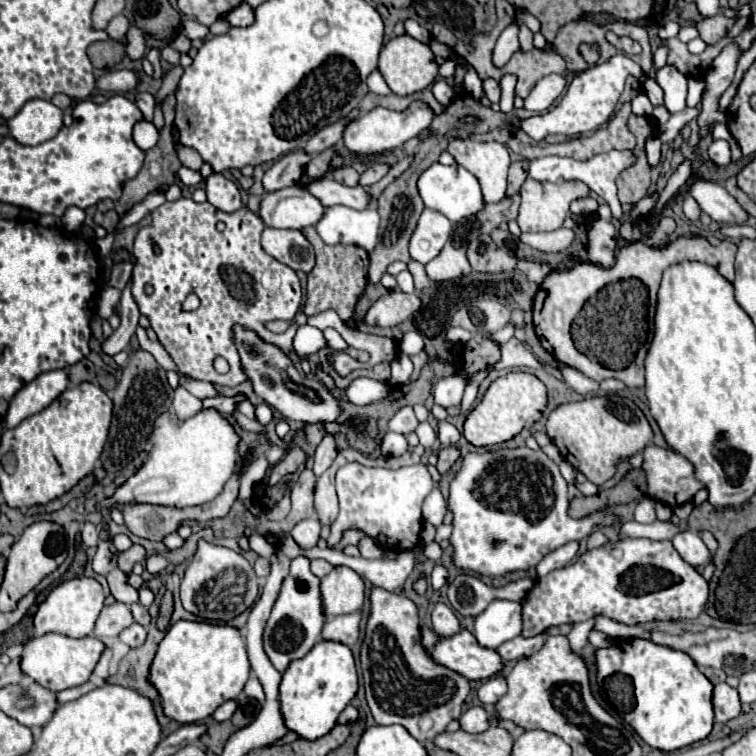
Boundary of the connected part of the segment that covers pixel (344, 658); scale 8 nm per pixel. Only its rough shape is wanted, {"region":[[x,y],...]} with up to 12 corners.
{"region":[[318,641],[280,683],[284,725],[328,735],[358,691],[350,649]]}

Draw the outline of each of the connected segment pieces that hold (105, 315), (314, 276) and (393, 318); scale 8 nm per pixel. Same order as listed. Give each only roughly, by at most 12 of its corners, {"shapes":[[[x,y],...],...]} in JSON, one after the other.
{"shapes":[[[108,286],[98,297],[98,315],[106,321],[116,310],[121,291]],[[316,227],[306,317],[334,309],[352,319],[366,287],[368,255],[330,247]],[[382,295],[366,313],[368,325],[394,327],[422,307],[420,295]]]}

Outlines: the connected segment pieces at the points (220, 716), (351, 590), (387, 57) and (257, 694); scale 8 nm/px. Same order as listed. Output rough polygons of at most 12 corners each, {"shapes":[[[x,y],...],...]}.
{"shapes":[[[238,701],[222,703],[212,719],[216,723],[228,721],[238,709]],[[348,567],[322,577],[326,617],[356,613],[364,581]],[[408,35],[380,51],[382,77],[406,97],[432,87],[438,65]],[[250,675],[244,693],[264,703],[266,695],[254,675]]]}

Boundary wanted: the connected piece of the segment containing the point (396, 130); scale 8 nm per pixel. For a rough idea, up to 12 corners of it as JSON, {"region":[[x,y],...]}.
{"region":[[420,101],[402,113],[374,107],[348,121],[344,145],[356,155],[400,147],[430,127]]}

